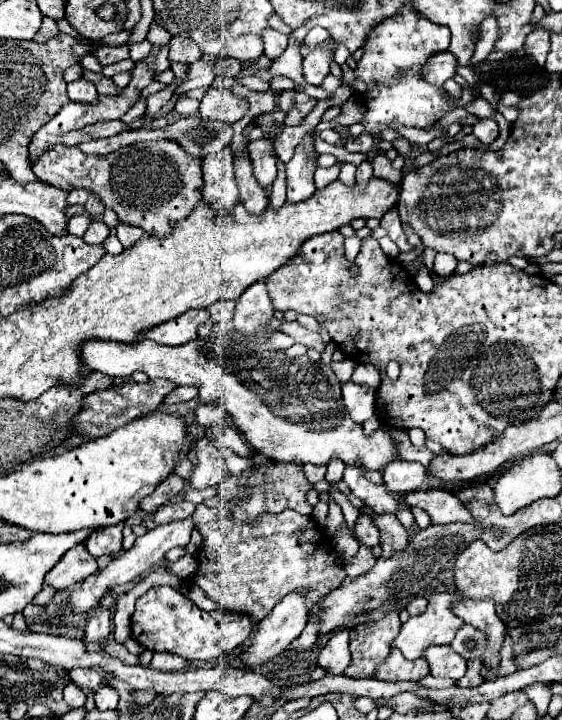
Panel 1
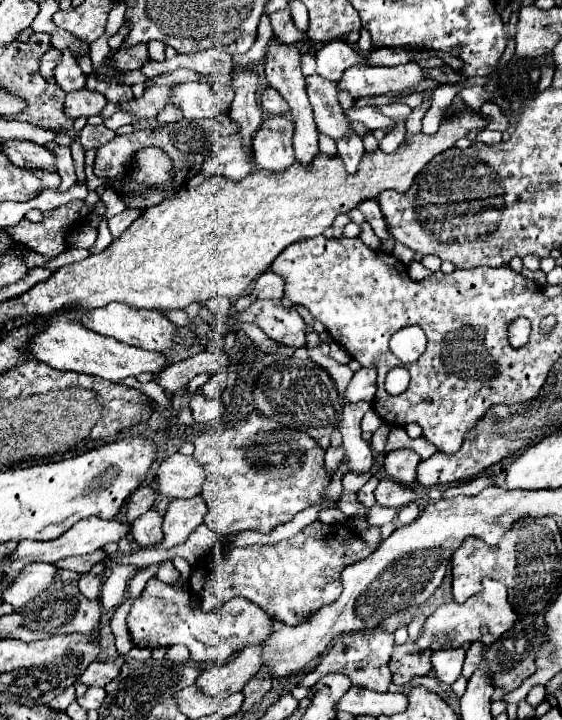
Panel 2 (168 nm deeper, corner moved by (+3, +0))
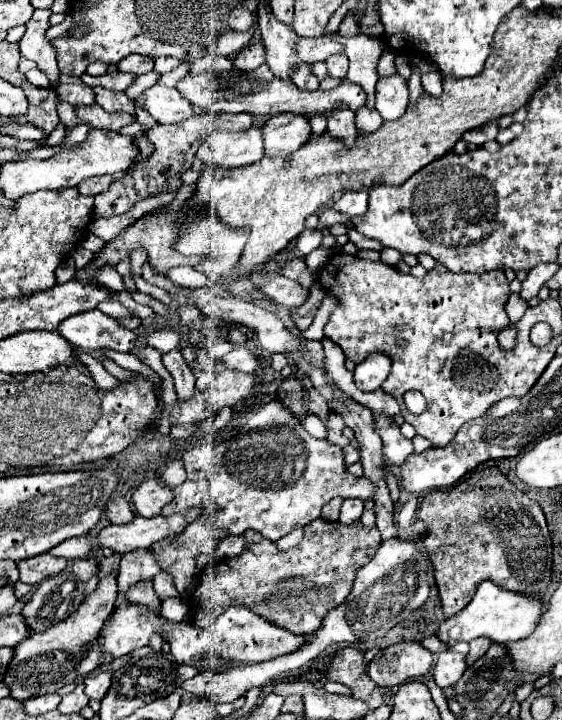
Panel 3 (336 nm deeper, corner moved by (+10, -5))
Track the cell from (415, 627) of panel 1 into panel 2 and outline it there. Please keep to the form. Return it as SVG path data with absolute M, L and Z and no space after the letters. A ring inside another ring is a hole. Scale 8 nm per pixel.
M482 579L482 591L474 597L470 597L466 603L458 605L458 603L444 603L440 605L428 619L426 619L426 627L422 637L416 641L416 645L420 645L422 649L452 649L452 647L460 647L462 643L470 641L482 641L485 645L490 645L498 640L506 631L510 631L514 627L516 621L520 621L522 615L516 613L510 603L508 603L508 593L506 587L500 581L494 579ZM482 629L488 629L486 633L482 633Z

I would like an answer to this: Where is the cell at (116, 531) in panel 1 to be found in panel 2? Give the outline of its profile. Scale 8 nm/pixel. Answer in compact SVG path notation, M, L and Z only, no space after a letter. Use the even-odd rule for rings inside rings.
M96 551L96 553L90 553L90 555L68 557L64 561L58 561L56 567L58 569L68 569L68 571L74 571L74 573L86 573L86 571L90 571L102 559L106 559L106 553L104 551Z

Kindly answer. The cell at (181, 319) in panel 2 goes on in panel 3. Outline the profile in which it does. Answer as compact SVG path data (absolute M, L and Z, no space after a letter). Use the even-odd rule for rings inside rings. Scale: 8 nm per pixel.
M105 298L105 302L101 302L97 308L101 312L113 316L113 318L137 318L135 312L131 312L129 308L125 308L121 302L111 302L109 298Z

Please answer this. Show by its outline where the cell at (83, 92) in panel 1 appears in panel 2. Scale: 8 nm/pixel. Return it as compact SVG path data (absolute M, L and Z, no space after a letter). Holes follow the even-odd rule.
M70 49L60 51L60 61L54 67L54 79L64 91L76 91L86 85L86 75Z

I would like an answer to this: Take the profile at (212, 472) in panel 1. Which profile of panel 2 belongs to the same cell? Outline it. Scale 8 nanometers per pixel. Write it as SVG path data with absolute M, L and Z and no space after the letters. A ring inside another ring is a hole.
M174 453L166 461L162 461L162 465L158 467L156 481L158 481L160 499L186 499L186 497L194 497L200 493L200 485L204 483L204 469L200 469L200 465L192 461L192 457Z

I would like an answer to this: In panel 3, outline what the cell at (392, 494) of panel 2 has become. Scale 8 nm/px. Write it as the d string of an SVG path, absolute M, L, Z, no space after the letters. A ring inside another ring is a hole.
M275 402L263 404L249 416L237 436L217 446L203 444L185 452L183 464L189 480L207 480L209 500L217 506L213 506L211 514L209 508L205 508L197 522L189 524L173 544L155 554L159 566L173 576L179 594L187 594L196 586L195 576L200 571L195 570L195 556L207 552L209 540L215 540L215 530L225 530L229 534L255 530L267 540L279 540L293 528L319 518L321 508L331 498L373 500L377 490L369 478L355 478L347 472L339 446L313 438L291 412L285 410L285 422L275 422Z

